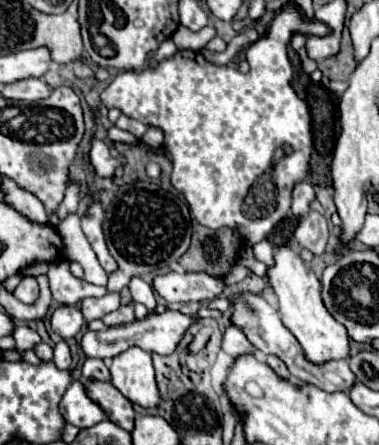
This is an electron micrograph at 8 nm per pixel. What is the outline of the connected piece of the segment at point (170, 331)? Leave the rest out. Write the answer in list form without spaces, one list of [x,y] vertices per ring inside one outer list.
[[[165,311],[161,315],[147,315],[141,321],[135,323],[127,323],[125,327],[109,327],[105,331],[85,331],[83,339],[81,339],[81,349],[85,353],[85,357],[99,357],[99,359],[113,359],[117,355],[121,355],[123,351],[127,351],[129,347],[141,347],[143,351],[149,353],[173,353],[177,343],[181,341],[183,333],[187,331],[187,327],[193,323],[193,319],[189,315],[183,315],[179,311]]]

